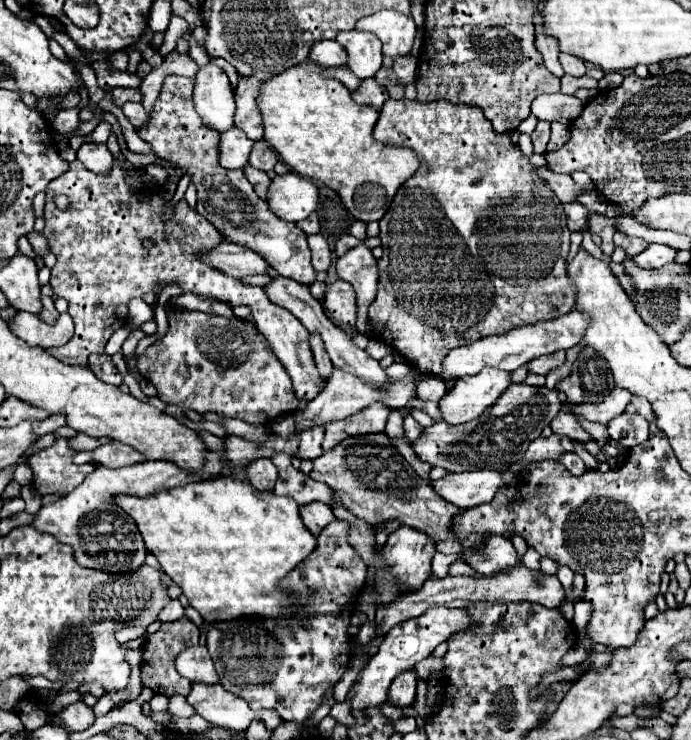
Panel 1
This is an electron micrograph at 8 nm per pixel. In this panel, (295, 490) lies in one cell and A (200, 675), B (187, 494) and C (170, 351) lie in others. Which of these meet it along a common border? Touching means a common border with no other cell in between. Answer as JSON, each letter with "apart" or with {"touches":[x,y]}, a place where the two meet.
{"A":"apart","B":{"touches":[286,496]},"C":"apart"}

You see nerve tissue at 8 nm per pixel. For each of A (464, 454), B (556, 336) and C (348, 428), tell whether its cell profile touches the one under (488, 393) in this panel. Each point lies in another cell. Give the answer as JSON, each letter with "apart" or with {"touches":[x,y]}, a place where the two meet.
{"A":{"touches":[480,414]},"B":{"touches":[482,369]},"C":"apart"}

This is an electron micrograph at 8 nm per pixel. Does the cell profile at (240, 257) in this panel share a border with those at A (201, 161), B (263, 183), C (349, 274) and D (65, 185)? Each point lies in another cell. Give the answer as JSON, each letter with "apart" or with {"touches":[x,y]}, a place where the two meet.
{"A":{"touches":[251,250]},"B":"apart","C":"apart","D":{"touches":[216,268]}}

